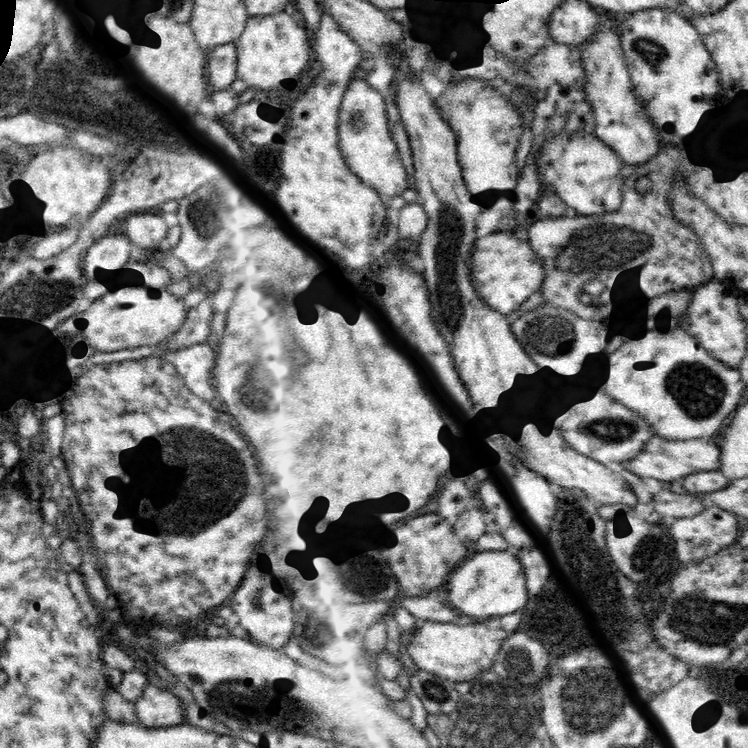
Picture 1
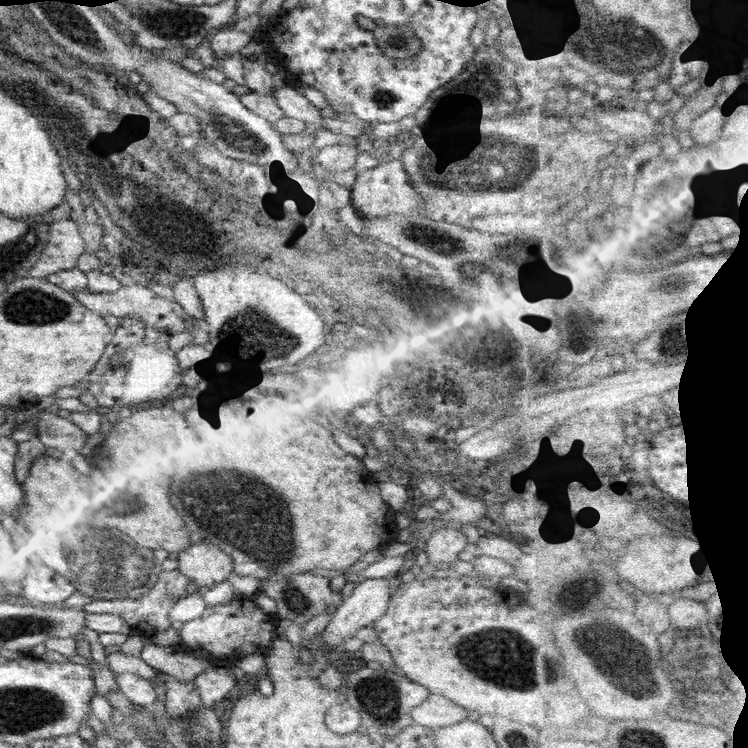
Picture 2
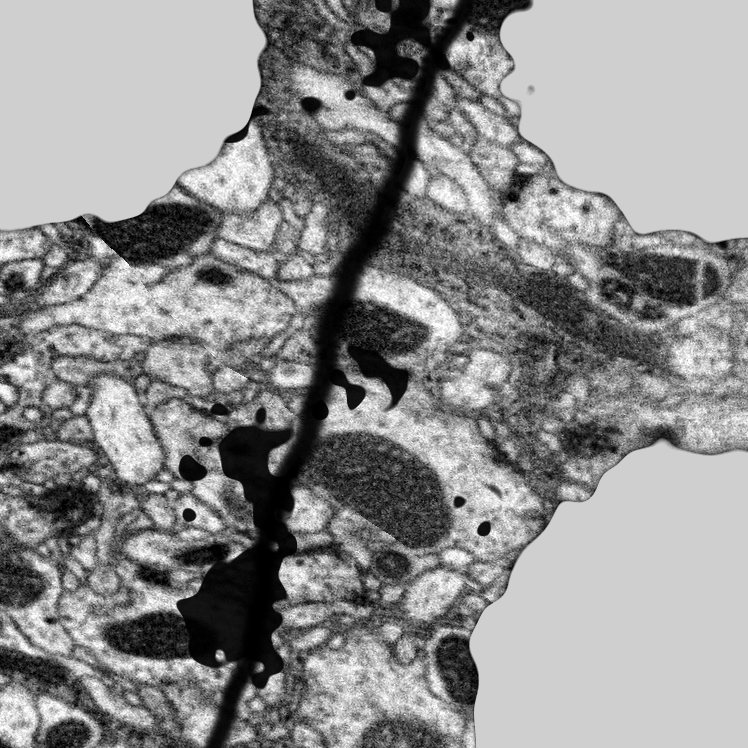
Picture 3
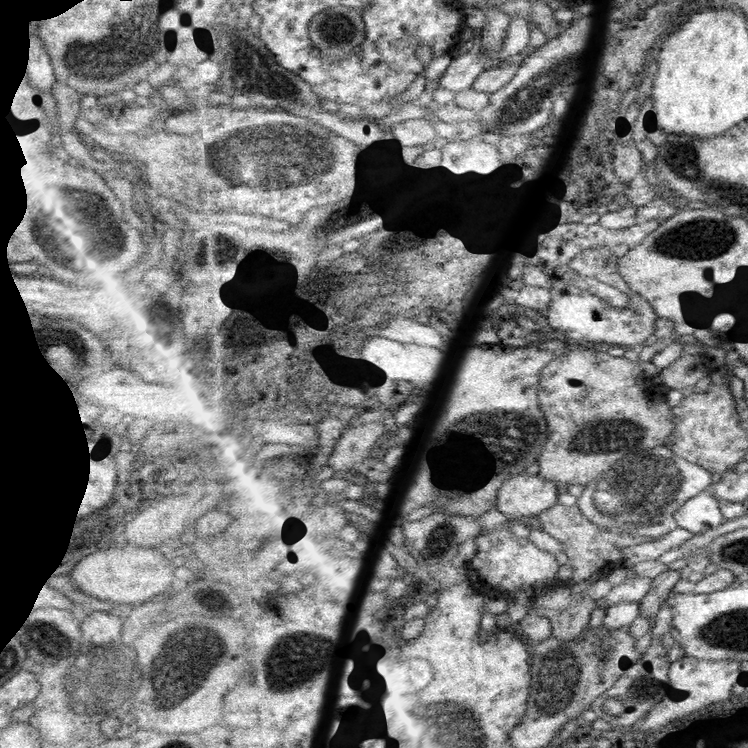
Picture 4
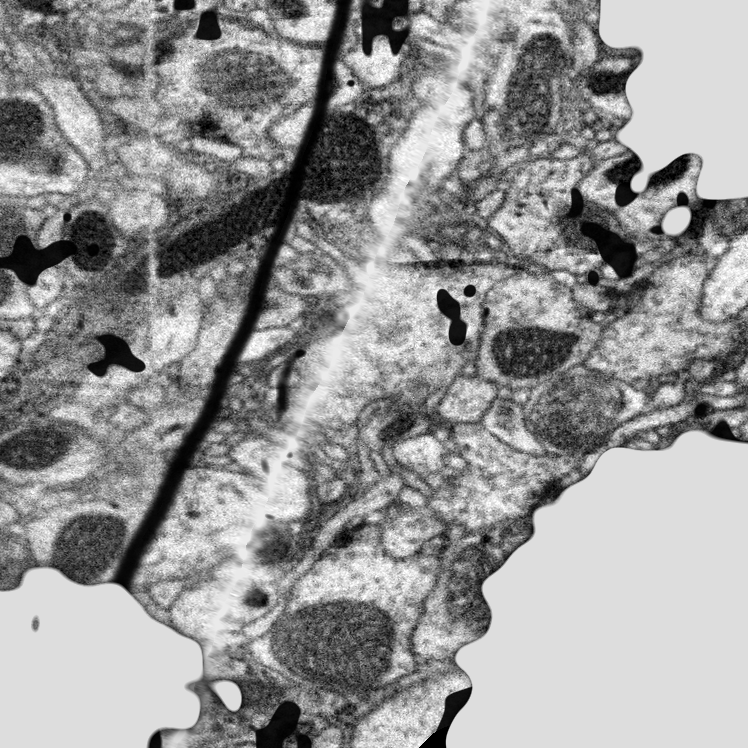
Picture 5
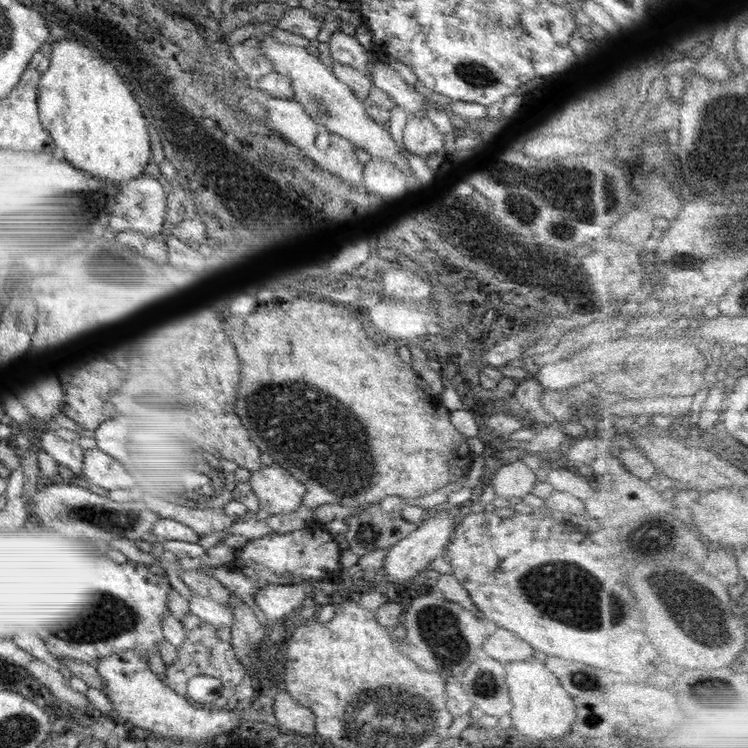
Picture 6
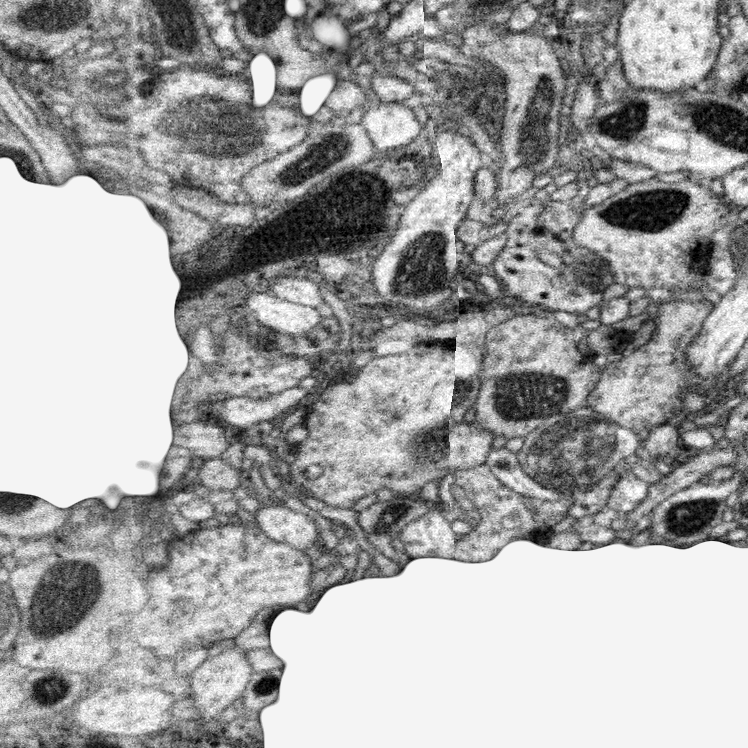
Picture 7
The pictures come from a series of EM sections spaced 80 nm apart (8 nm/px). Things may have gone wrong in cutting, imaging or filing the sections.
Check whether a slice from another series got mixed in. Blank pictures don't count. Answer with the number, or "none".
1

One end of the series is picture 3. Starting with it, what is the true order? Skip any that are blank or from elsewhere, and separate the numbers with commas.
3, 6, 2, 4, 7, 5

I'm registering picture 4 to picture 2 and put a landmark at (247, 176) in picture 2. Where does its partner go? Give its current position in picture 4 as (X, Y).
(515, 150)

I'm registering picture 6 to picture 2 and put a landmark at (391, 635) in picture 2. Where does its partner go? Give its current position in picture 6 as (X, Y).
(457, 564)

